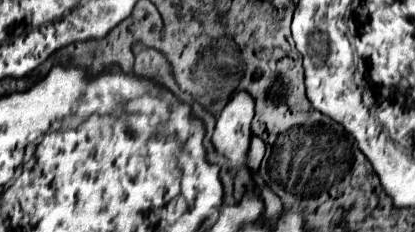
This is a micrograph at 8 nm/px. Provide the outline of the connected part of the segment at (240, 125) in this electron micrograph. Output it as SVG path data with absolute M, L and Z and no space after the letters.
M236 91L222 109L212 135L214 147L230 157L232 167L244 163L250 145L250 125L254 119L254 99L248 91Z

